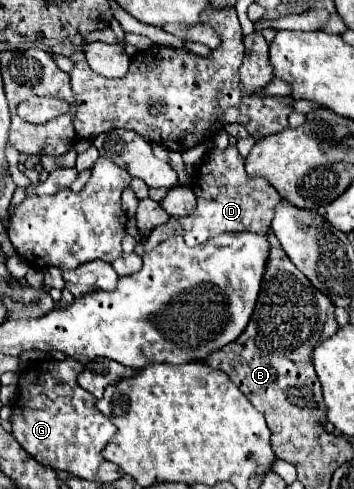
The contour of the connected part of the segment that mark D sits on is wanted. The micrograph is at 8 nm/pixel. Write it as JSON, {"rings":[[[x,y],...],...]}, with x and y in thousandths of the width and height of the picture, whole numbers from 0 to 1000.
{"rings":[[[647,299],[636,307],[602,303],[579,315],[556,352],[556,368],[545,376],[545,393],[556,397],[551,438],[523,446],[489,442],[472,458],[444,462],[444,470],[432,470],[432,479],[410,495],[415,515],[483,483],[517,483],[528,503],[556,503],[630,474],[754,479],[777,438],[777,421],[782,413],[794,413],[794,401],[782,397],[782,389],[766,384],[743,364],[709,368],[698,360],[692,327],[675,319],[664,299]]]}

